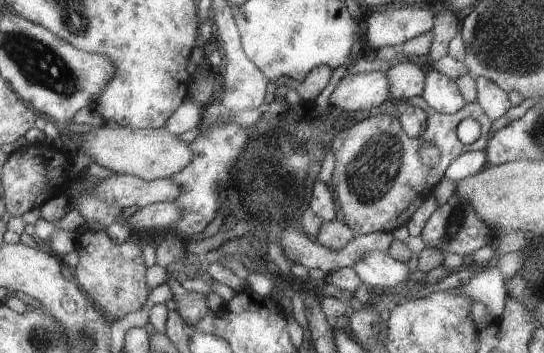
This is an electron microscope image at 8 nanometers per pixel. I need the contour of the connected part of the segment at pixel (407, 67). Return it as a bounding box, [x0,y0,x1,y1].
[384,61,426,104]

